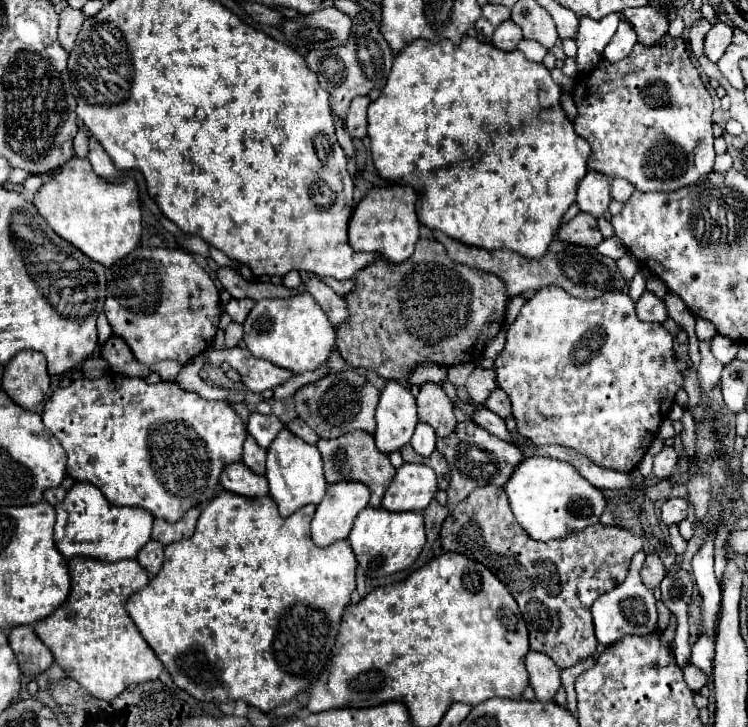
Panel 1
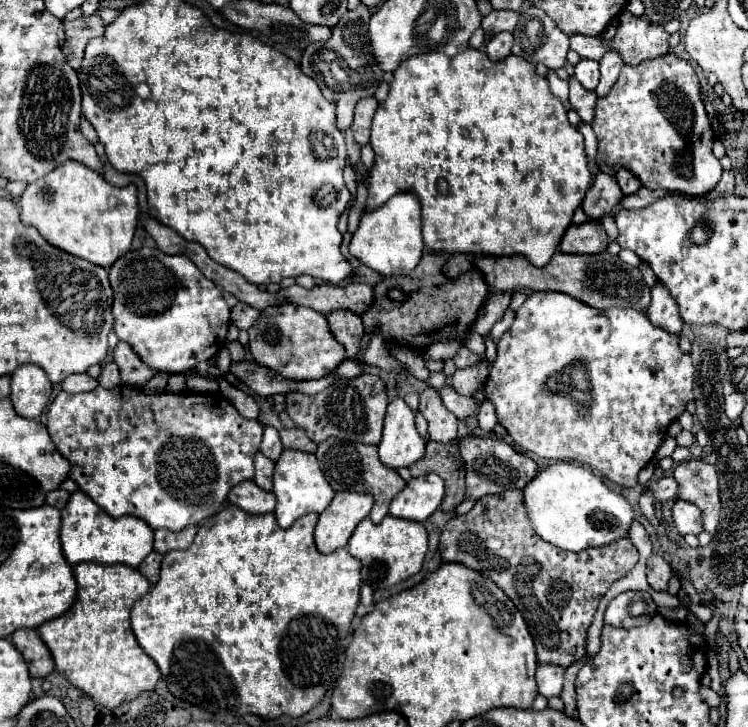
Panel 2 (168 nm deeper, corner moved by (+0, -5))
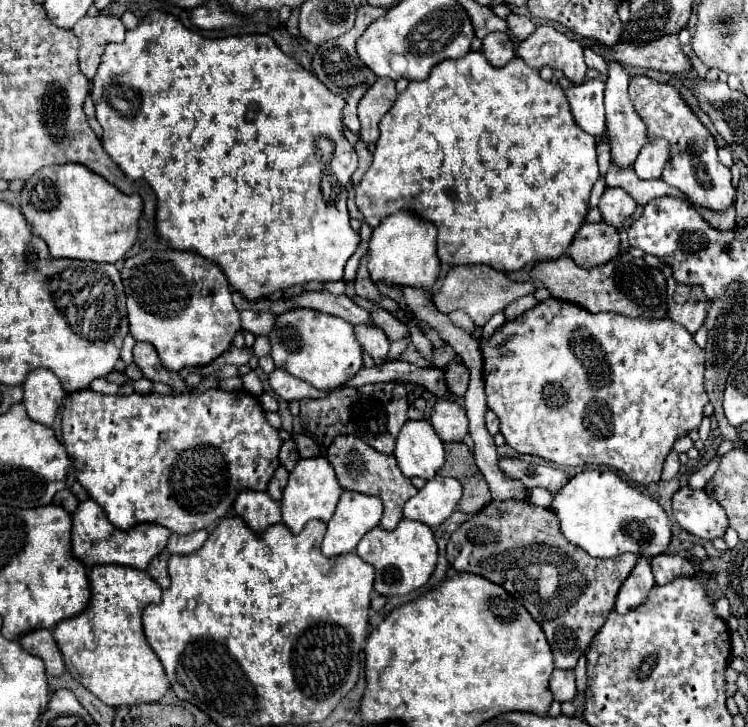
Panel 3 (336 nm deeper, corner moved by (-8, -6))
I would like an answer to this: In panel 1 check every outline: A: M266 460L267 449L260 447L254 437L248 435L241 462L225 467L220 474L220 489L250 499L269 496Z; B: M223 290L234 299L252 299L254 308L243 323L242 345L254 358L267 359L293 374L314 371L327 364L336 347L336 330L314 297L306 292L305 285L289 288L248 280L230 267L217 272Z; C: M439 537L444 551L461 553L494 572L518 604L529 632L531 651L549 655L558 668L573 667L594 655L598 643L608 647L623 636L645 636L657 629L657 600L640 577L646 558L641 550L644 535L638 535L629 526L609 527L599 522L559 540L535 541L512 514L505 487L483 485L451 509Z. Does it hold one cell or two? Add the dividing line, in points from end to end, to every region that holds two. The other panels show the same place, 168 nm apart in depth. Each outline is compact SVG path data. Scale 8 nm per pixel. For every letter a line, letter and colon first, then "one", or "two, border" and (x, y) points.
A: two, border (241, 462), (253, 472), (264, 476)
B: two, border (305, 292), (293, 296), (263, 298), (254, 301)
C: two, border (640, 550), (633, 555), (625, 579), (591, 605), (590, 615), (598, 642)

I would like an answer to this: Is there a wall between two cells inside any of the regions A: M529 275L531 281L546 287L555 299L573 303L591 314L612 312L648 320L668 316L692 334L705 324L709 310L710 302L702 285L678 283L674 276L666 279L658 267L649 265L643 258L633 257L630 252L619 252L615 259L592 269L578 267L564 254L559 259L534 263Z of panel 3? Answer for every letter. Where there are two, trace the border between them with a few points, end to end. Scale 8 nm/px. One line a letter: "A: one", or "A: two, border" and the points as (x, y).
A: two, border (667, 279), (665, 284), (667, 315)

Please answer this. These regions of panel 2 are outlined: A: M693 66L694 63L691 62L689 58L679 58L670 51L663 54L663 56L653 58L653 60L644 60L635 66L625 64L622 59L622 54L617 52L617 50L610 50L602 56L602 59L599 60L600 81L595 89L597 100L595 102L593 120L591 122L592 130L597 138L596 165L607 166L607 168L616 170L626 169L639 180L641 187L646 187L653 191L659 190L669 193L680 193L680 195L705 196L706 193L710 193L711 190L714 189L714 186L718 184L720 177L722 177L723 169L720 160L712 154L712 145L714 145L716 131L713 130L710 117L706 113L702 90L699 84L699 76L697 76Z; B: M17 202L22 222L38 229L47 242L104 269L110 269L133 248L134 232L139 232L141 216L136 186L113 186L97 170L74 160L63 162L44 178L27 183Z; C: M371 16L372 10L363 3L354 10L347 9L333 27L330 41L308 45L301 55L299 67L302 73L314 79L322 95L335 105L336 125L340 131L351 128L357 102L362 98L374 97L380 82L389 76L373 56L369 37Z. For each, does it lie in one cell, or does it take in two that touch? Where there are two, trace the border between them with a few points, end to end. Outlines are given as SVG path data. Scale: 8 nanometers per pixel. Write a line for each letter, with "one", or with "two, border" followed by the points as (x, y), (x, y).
A: two, border (624, 63), (616, 80), (604, 94), (597, 97)
B: one
C: one

